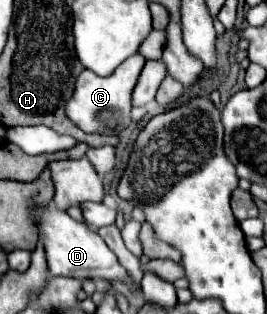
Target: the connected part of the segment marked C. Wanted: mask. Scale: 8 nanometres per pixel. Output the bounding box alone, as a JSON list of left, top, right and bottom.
[66,54,146,134]

